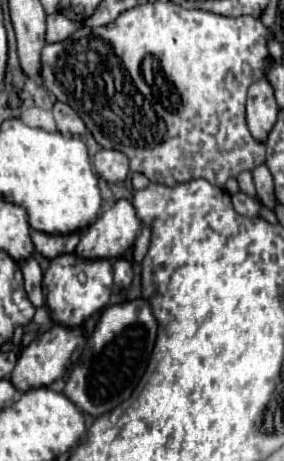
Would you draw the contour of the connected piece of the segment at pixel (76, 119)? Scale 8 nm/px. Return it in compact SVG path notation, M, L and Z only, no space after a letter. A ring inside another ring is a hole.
M56 102L52 114L54 114L54 120L56 120L58 130L60 130L62 134L72 134L72 136L82 136L82 134L86 134L86 126L84 126L82 118L80 118L68 104Z

